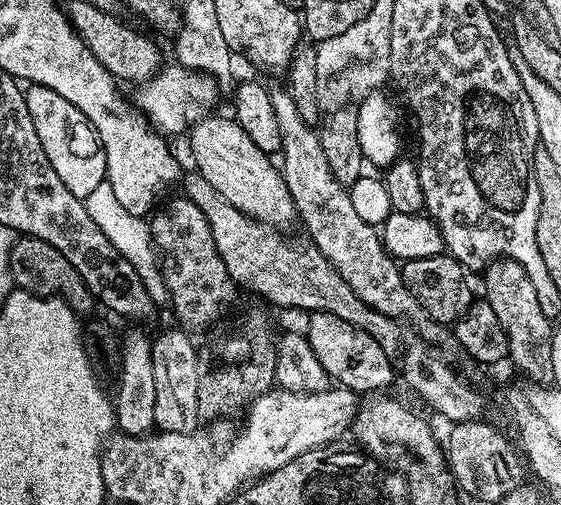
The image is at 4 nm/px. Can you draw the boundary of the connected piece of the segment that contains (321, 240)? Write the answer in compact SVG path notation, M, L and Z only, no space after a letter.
M275 87L269 89L271 107L275 109L275 120L279 123L281 136L280 160L285 160L283 172L287 191L291 191L291 199L297 208L300 224L305 224L309 232L308 240L317 246L317 250L324 255L337 274L375 311L388 317L404 319L416 329L424 341L434 347L453 345L455 338L448 328L440 325L411 295L401 278L401 265L389 256L382 243L382 234L374 225L362 220L355 212L351 203L348 188L331 175L331 167L327 167L327 155L323 155L321 138L318 130L310 122L305 121L295 111L295 103L291 99L288 88Z

